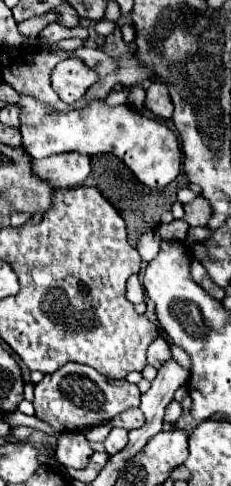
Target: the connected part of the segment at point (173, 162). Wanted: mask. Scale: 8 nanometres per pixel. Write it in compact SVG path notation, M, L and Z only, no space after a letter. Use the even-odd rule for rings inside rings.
M20 94L20 132L22 146L32 158L46 158L64 152L86 156L114 154L142 184L150 188L164 188L180 172L182 152L174 132L164 122L146 118L126 104L110 106L106 100L92 100L84 110L54 112L50 106L44 106L44 102L36 102L32 94Z

